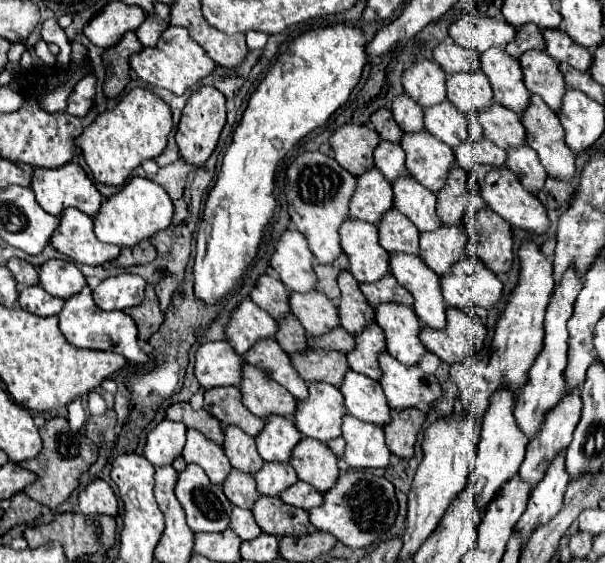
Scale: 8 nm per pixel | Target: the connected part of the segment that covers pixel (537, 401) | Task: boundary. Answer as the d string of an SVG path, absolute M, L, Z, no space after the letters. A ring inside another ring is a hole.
M571 267L565 271L563 279L559 281L559 285L555 287L549 307L547 307L547 315L545 315L545 323L543 323L543 349L537 353L531 369L527 371L527 383L521 387L519 397L515 401L515 419L521 427L521 431L531 439L535 435L535 431L539 429L539 425L545 419L545 413L559 403L559 399L563 397L567 385L563 379L563 371L567 367L567 321L573 315L573 305L575 299L579 295L583 287L583 281L577 277L575 271L571 271Z

